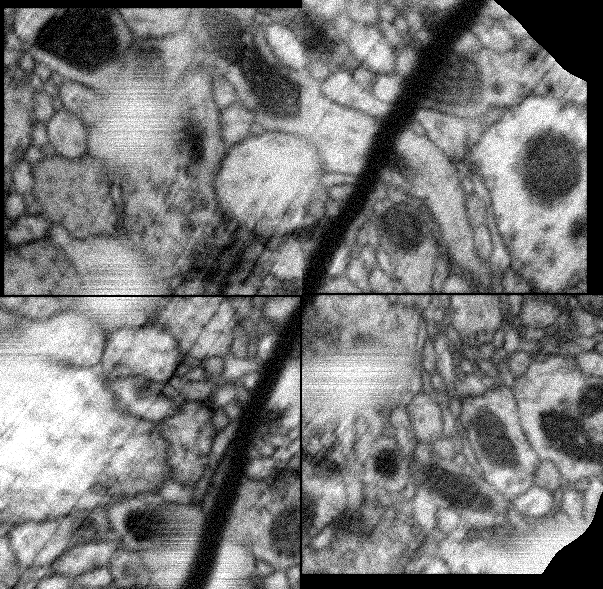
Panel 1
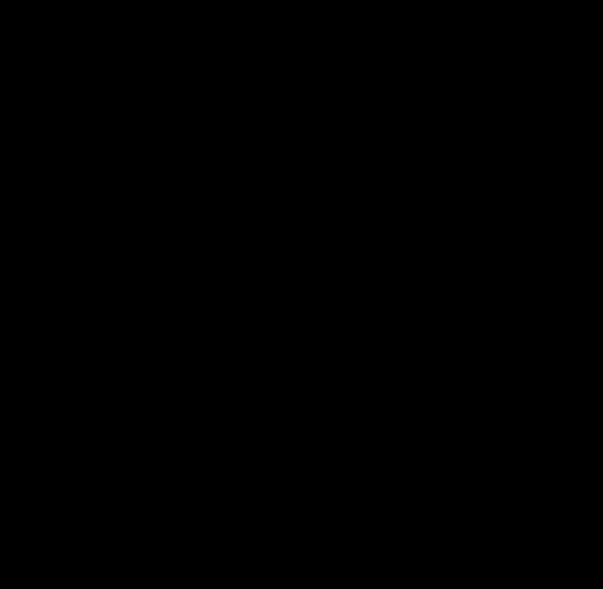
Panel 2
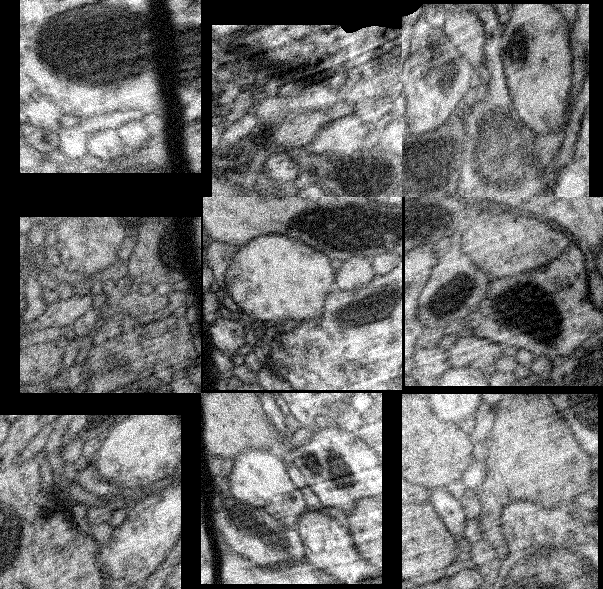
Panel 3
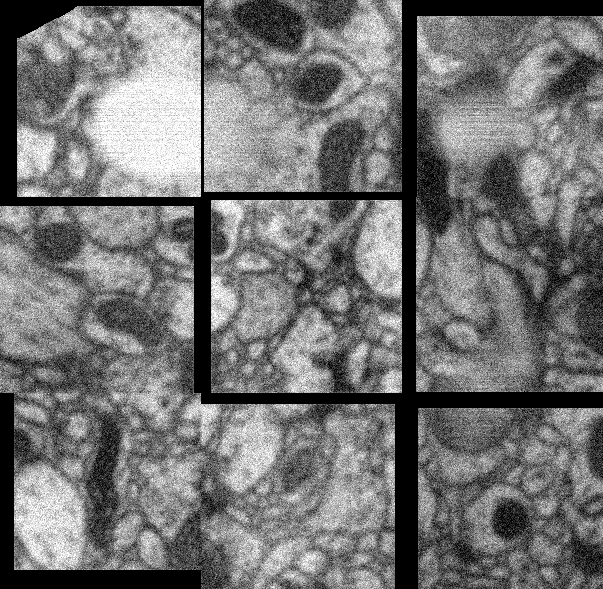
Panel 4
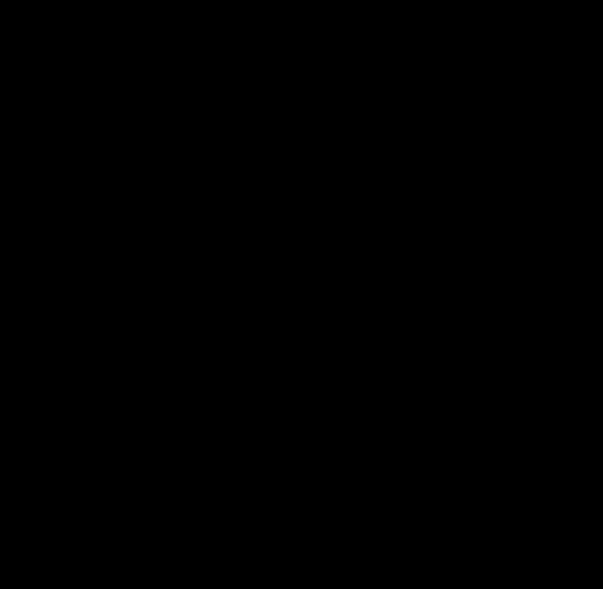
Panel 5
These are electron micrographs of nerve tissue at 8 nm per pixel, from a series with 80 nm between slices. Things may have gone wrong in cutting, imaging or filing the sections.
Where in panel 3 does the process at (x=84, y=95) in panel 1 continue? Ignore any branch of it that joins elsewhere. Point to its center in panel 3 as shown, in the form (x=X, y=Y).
(x=470, y=352)

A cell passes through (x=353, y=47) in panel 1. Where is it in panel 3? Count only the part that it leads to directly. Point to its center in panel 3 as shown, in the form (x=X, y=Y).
(x=344, y=136)

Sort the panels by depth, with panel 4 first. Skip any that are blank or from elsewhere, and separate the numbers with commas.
4, 3, 1

